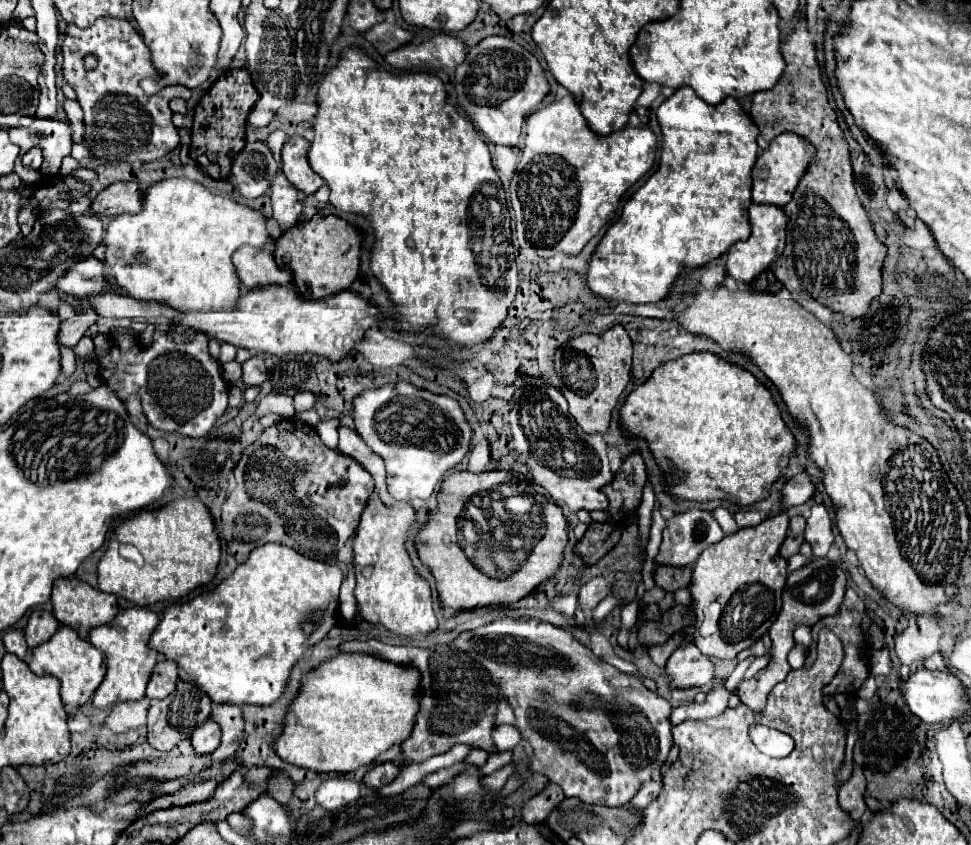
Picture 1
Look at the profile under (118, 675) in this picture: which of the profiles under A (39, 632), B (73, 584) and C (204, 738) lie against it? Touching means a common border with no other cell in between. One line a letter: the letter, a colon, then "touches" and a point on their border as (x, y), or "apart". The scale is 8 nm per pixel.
A: apart
B: touches (102, 625)
C: apart

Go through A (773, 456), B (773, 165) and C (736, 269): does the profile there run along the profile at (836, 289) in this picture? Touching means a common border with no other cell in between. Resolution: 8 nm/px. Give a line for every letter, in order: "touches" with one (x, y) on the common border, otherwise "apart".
A: apart
B: touches (810, 164)
C: touches (786, 237)

